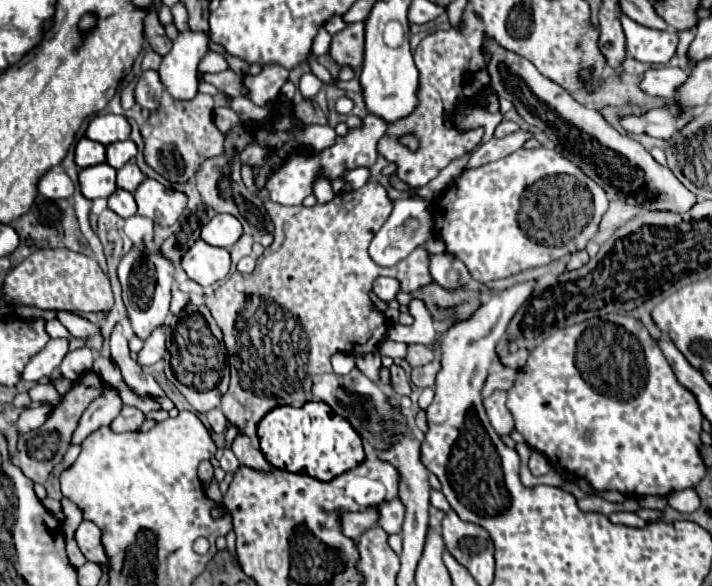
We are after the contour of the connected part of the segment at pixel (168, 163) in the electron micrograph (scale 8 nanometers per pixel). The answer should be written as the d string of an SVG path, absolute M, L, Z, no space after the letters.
M197 94L193 100L187 102L163 96L157 112L153 112L151 122L159 132L161 146L145 146L143 154L147 164L169 182L193 180L195 170L203 160L223 154L225 136L213 124L213 98L207 94Z

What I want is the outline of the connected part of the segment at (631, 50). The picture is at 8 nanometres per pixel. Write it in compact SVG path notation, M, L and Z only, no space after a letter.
M621 16L623 32L625 32L625 48L627 54L645 64L667 64L677 48L677 34L675 32L661 32L645 28L633 22L629 16Z

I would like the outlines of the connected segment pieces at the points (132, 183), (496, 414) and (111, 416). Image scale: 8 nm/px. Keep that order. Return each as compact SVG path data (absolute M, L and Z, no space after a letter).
M129 160L129 164L117 170L117 186L127 192L135 192L143 180L145 180L145 174L139 170L135 160Z
M497 390L489 398L485 398L485 410L487 410L491 426L495 428L495 432L499 436L509 436L513 432L515 424L513 424L513 416L507 408L507 392Z
M105 388L105 392L101 392L101 396L97 396L97 400L93 400L89 408L83 412L79 426L73 432L71 444L81 444L91 432L99 430L101 426L109 426L115 420L115 416L121 412L121 408L123 408L123 400L119 396L119 390Z

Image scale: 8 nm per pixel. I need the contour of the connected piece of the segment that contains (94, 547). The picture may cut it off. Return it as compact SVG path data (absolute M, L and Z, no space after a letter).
M83 520L75 532L75 540L89 562L109 566L109 558L105 556L103 544L101 544L101 530L93 522Z

